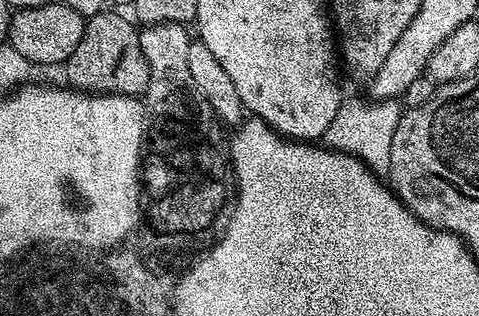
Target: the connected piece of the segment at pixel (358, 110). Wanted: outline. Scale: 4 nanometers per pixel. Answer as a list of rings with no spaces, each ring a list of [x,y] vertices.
[[[347,98],[343,101],[340,109],[336,109],[336,117],[332,117],[332,122],[328,125],[324,143],[331,151],[355,155],[375,175],[386,177],[389,176],[392,161],[392,137],[396,134],[396,125],[400,125],[404,107],[397,98],[373,101],[363,99]]]

